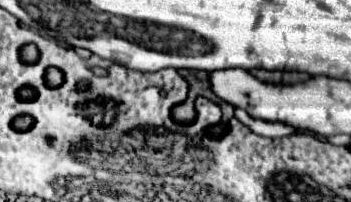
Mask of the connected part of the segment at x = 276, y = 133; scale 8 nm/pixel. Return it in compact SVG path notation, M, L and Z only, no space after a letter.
M247 120L247 126L255 132L255 134L261 134L261 136L269 136L269 138L281 138L281 136L287 136L287 134L293 134L295 130L293 128L287 128L283 126L281 122L263 122L263 120Z

